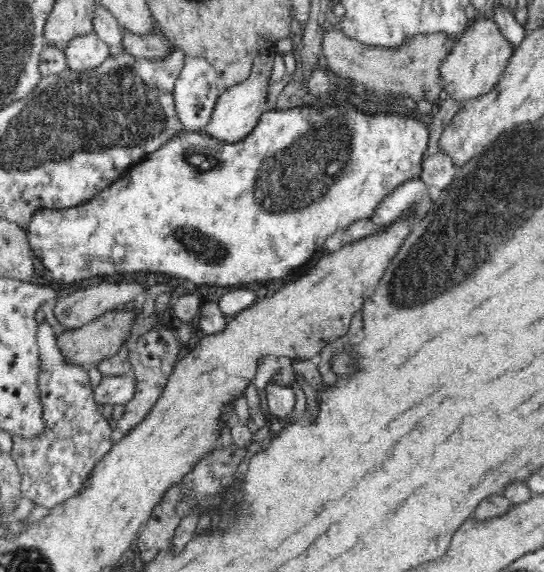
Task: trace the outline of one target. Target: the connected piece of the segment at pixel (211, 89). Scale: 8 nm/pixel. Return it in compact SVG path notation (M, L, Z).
M202 55L189 56L176 82L176 107L184 127L200 132L218 95L217 76L212 63Z

